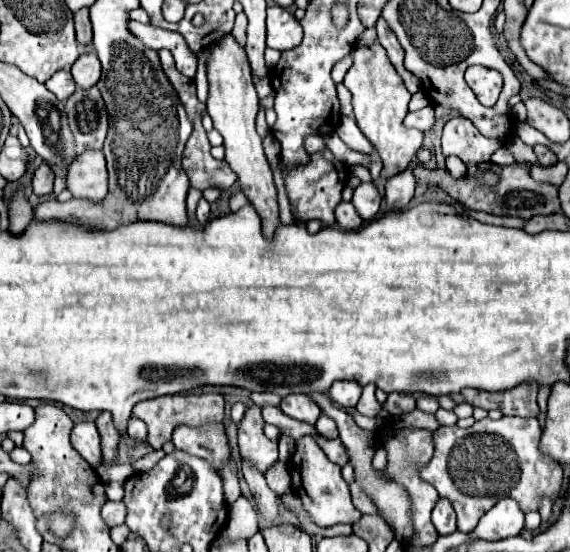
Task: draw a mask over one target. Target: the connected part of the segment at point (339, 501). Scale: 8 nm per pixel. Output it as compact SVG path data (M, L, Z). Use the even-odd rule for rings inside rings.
M301 437L295 441L293 457L289 459L289 471L291 471L291 491L303 501L303 507L311 513L313 521L319 527L331 527L337 523L355 523L359 521L361 513L353 507L349 487L345 479L341 477L341 467L331 463L323 449L317 445L315 437Z

